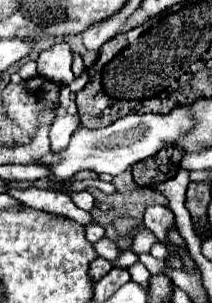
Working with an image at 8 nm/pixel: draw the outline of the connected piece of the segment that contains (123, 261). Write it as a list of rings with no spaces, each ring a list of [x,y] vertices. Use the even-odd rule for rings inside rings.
[[[121,237],[121,239],[117,241],[117,245],[121,247],[121,255],[113,261],[113,267],[119,267],[119,269],[129,269],[133,263],[137,263],[137,255],[131,251],[131,243],[129,243],[129,239]]]

